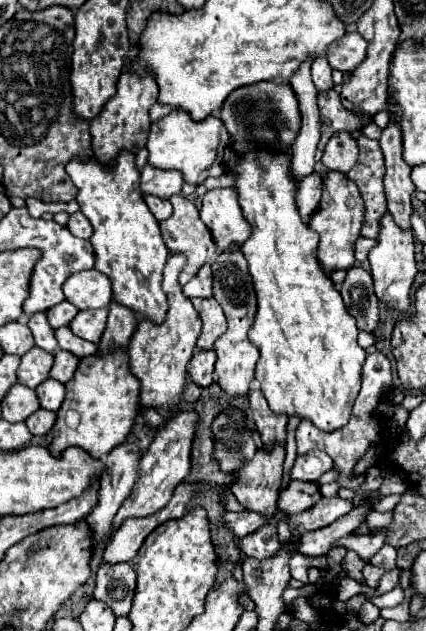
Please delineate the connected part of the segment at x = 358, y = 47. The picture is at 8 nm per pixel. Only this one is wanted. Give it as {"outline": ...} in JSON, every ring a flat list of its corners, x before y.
{"outline":[[348,32,346,36,342,36,340,40,334,40,334,44,330,44,326,58,332,68,336,68,340,72,352,72,352,68,356,68,366,58,366,40,358,32]]}

